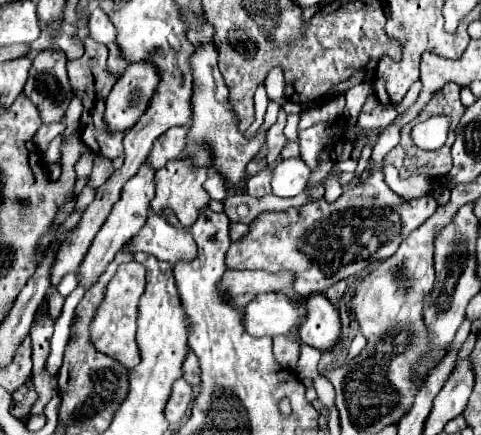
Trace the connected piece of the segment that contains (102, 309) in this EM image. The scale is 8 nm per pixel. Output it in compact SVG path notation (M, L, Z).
M138 262L120 264L116 274L112 276L112 280L108 282L104 300L98 306L96 316L90 324L90 338L92 338L94 348L98 352L118 360L124 368L132 368L140 360L140 352L136 346L136 306L138 306L140 294L144 292L144 286L146 286L146 278L144 278L142 264L138 264Z

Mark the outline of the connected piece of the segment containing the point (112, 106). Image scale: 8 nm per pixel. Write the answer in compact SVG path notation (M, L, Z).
M136 62L126 68L126 72L116 80L104 112L106 130L118 132L128 130L136 124L144 106L156 90L156 70L148 62Z

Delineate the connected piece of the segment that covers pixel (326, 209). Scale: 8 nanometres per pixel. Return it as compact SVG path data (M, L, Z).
M376 172L366 182L358 182L356 186L350 186L342 192L342 196L336 202L312 202L306 206L290 208L288 212L262 212L252 224L250 234L244 236L238 242L232 242L232 246L226 252L226 268L228 270L266 270L266 272L292 272L292 288L298 298L312 294L312 292L324 292L332 284L350 278L352 274L358 274L374 260L384 260L390 254L394 254L400 246L400 242L418 226L422 226L430 216L432 210L436 210L436 200L432 196L422 196L414 200L404 200L402 196L394 194L388 184L384 182L384 174Z

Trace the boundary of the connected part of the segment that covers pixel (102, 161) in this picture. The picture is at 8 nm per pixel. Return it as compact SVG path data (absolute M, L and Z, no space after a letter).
M96 156L94 158L94 170L92 170L92 176L90 176L90 184L88 186L98 188L100 184L104 184L108 180L108 176L112 176L112 172L114 172L112 160L106 158L106 156Z

